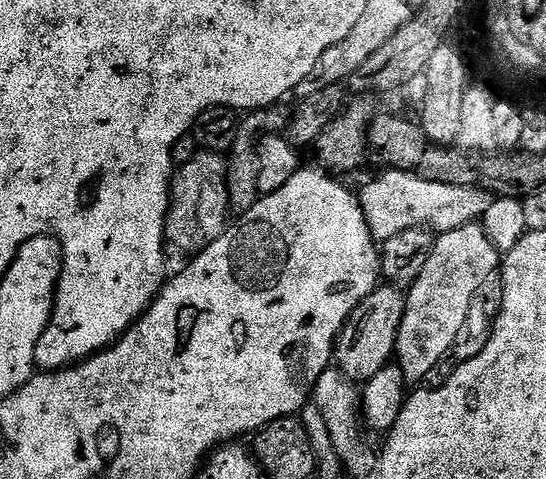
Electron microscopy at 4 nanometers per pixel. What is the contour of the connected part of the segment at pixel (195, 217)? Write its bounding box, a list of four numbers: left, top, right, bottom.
[166,151,231,255]

